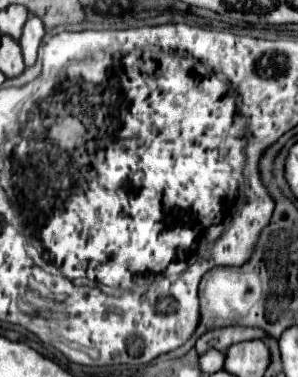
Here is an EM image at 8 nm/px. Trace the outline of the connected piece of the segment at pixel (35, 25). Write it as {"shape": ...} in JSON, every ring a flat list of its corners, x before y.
{"shape":[[28,17,24,31,22,31,22,37,20,37,20,45,24,51,24,63,26,65,34,65,36,51,38,51,44,35,46,35,46,29,44,29,42,19,40,17]]}

